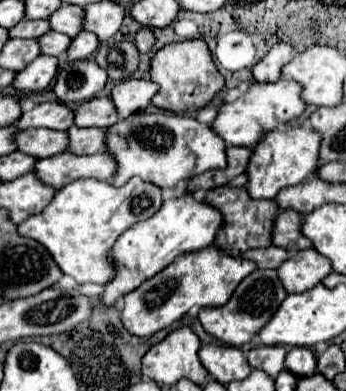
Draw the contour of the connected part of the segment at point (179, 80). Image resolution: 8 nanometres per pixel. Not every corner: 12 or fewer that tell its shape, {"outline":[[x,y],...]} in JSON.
{"outline":[[201,39],[169,43],[151,59],[151,103],[205,107],[225,79]]}

